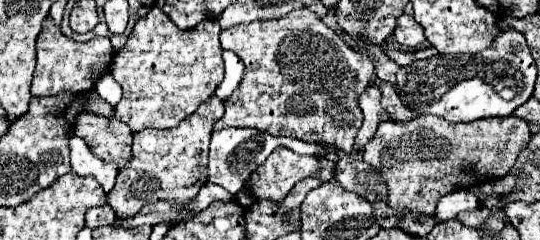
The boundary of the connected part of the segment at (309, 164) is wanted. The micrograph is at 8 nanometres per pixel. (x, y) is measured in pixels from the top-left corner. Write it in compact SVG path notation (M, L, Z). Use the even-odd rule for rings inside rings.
M278 148L266 158L266 162L262 166L258 166L250 174L250 178L244 184L244 190L248 190L256 198L256 202L270 200L270 202L280 204L284 200L284 196L294 188L294 184L302 178L308 178L308 176L328 180L328 176L332 176L332 162L330 160L318 160L314 156L300 156L300 154L294 154L286 148Z

